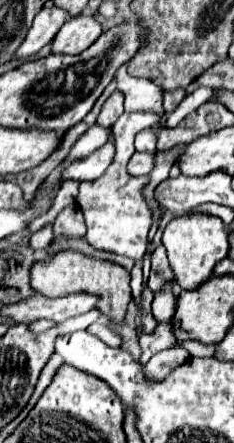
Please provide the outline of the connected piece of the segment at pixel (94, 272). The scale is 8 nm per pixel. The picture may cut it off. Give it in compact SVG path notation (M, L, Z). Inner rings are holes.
M63 251L51 257L49 263L33 263L31 267L31 287L41 293L43 297L57 299L71 293L89 293L97 295L99 301L95 305L97 311L101 311L107 319L115 323L123 323L127 305L131 301L131 287L129 287L129 271L111 263L111 261L99 261L85 257L77 251Z

